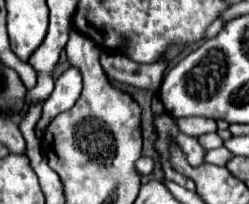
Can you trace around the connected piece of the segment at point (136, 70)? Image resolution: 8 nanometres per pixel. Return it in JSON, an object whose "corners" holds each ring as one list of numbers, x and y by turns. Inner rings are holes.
{"corners":[[102,51,100,63,110,81,118,81,119,84,138,87,138,89,152,89,152,91,158,91,162,75,168,67,166,59,160,59,152,65,140,65,120,53,110,53,110,51]]}

